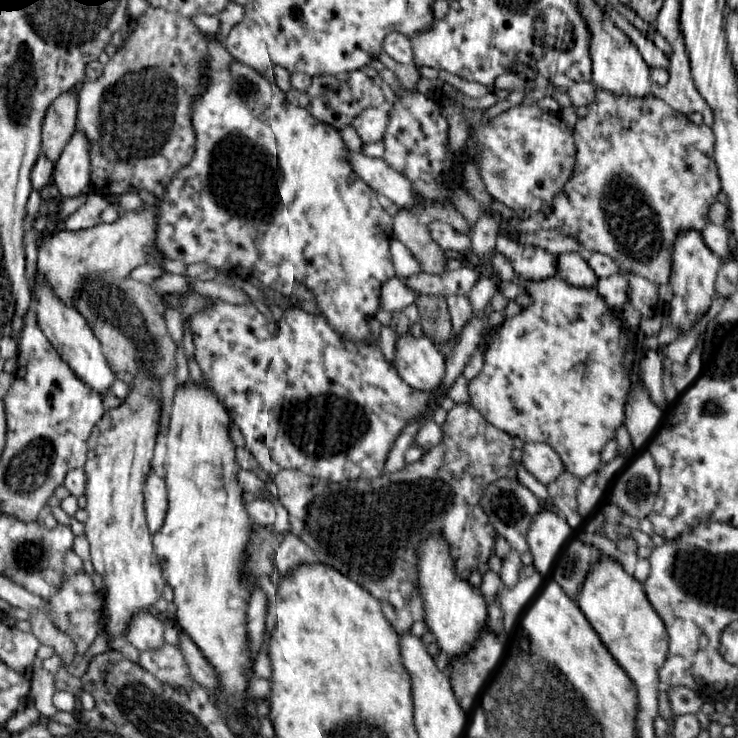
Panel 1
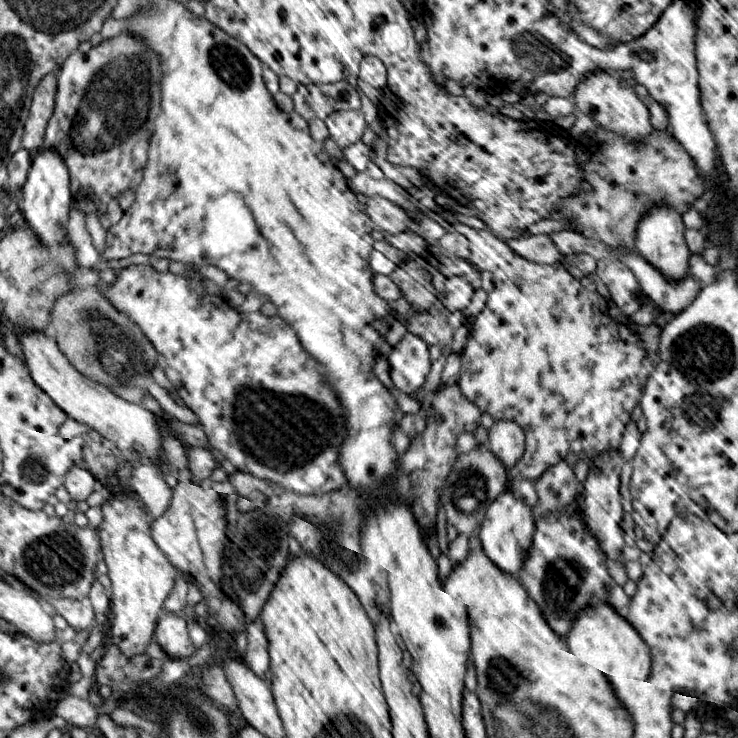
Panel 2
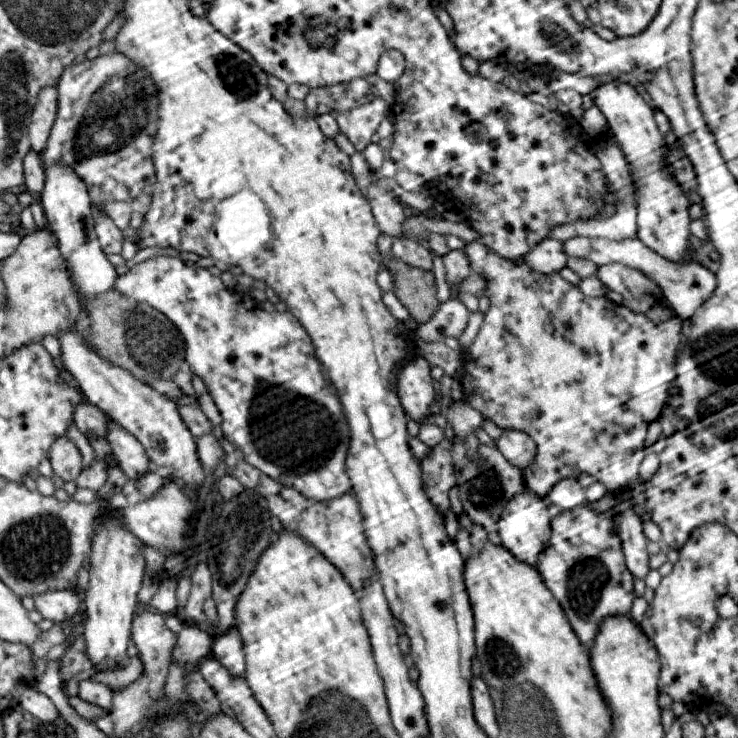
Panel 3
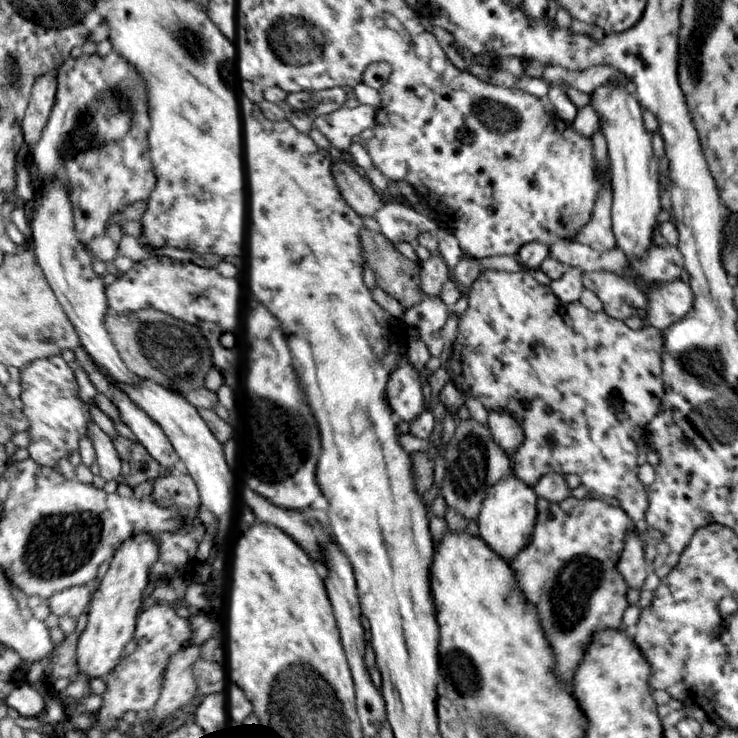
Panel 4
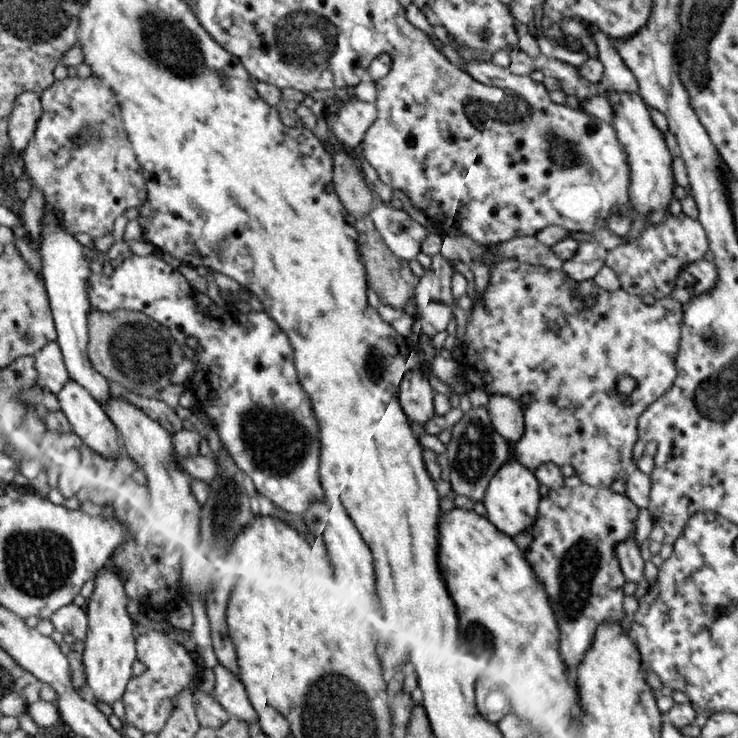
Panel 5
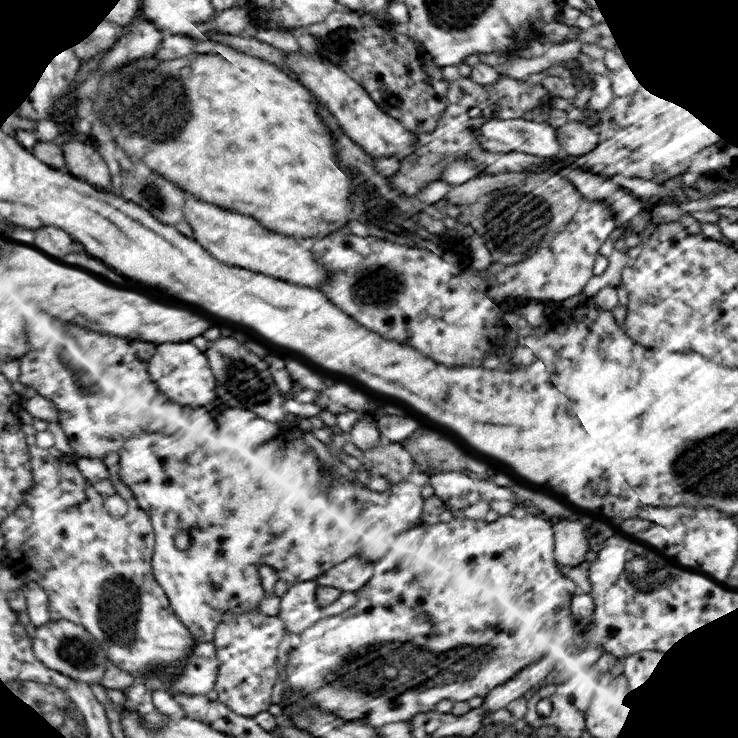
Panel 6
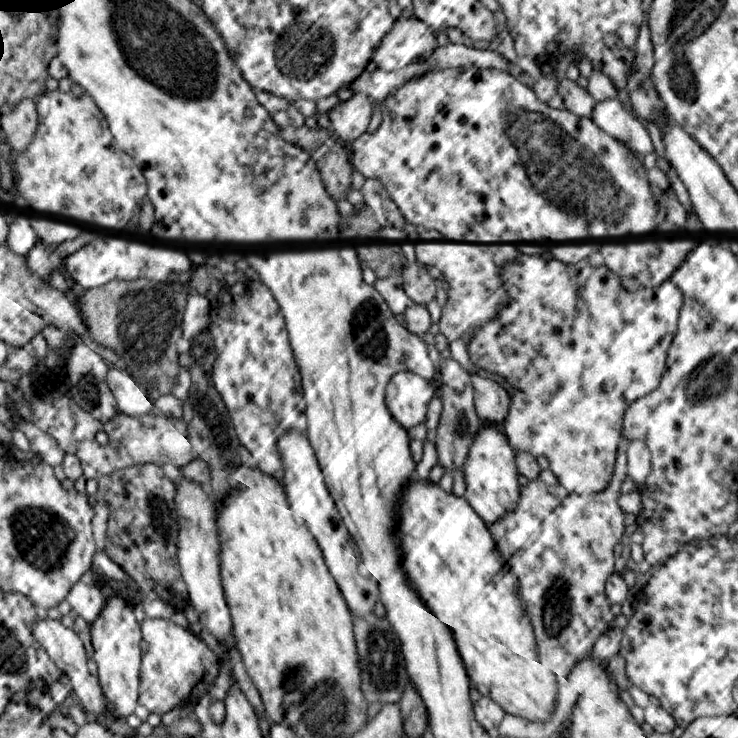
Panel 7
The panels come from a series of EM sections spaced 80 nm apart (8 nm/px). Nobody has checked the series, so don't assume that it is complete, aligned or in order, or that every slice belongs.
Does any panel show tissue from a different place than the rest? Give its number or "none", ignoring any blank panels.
none

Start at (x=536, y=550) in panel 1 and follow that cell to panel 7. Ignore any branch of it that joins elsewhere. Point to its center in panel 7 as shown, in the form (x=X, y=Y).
(x=491, y=476)

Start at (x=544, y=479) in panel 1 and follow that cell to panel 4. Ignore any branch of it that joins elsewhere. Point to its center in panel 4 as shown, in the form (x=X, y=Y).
(x=505, y=430)

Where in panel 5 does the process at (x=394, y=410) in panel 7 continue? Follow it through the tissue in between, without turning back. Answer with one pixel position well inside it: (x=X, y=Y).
(x=416, y=396)

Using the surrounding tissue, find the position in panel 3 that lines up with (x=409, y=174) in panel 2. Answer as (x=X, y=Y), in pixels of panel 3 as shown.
(x=422, y=177)

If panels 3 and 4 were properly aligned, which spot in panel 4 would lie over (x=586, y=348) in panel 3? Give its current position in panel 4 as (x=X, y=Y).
(x=569, y=350)

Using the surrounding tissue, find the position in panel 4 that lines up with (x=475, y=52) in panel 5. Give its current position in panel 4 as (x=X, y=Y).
(x=483, y=54)

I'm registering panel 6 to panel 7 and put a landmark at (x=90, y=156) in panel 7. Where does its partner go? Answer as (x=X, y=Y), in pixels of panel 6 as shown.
(x=700, y=314)

